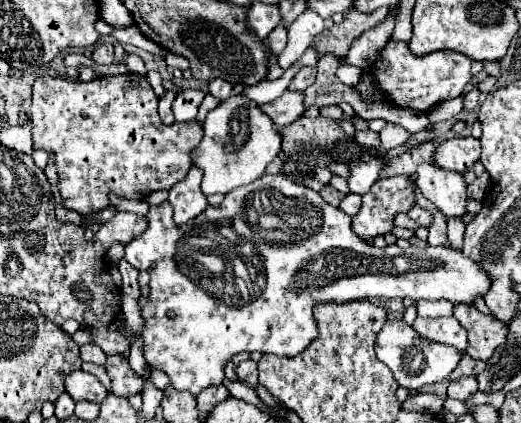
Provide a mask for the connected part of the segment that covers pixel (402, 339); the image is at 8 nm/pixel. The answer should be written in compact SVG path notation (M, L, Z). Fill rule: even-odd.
M402 318L384 324L382 332L376 338L376 356L392 370L396 382L408 390L418 390L426 384L442 382L444 378L448 378L448 374L458 366L462 358L462 354L452 346L420 338L420 334L416 334L416 330L408 326Z

